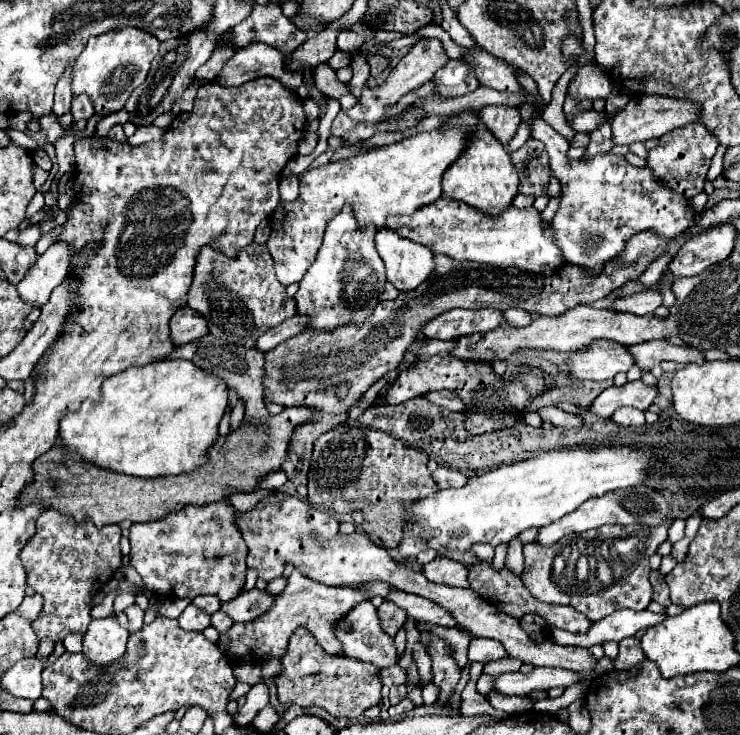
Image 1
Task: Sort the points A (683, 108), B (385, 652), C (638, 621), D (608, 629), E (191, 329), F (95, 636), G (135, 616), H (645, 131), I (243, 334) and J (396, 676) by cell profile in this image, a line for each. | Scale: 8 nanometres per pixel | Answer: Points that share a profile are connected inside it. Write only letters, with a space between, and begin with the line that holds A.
A H
B
C D
E
F
G
I
J

